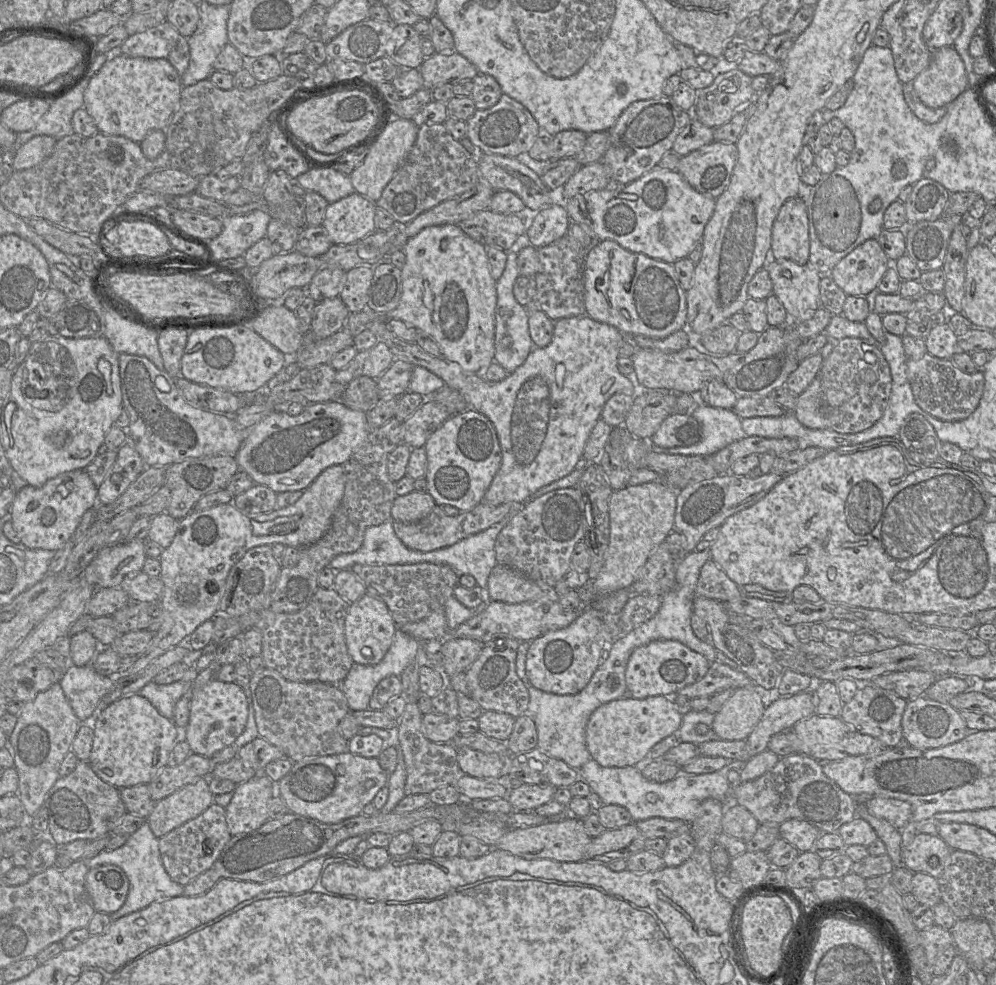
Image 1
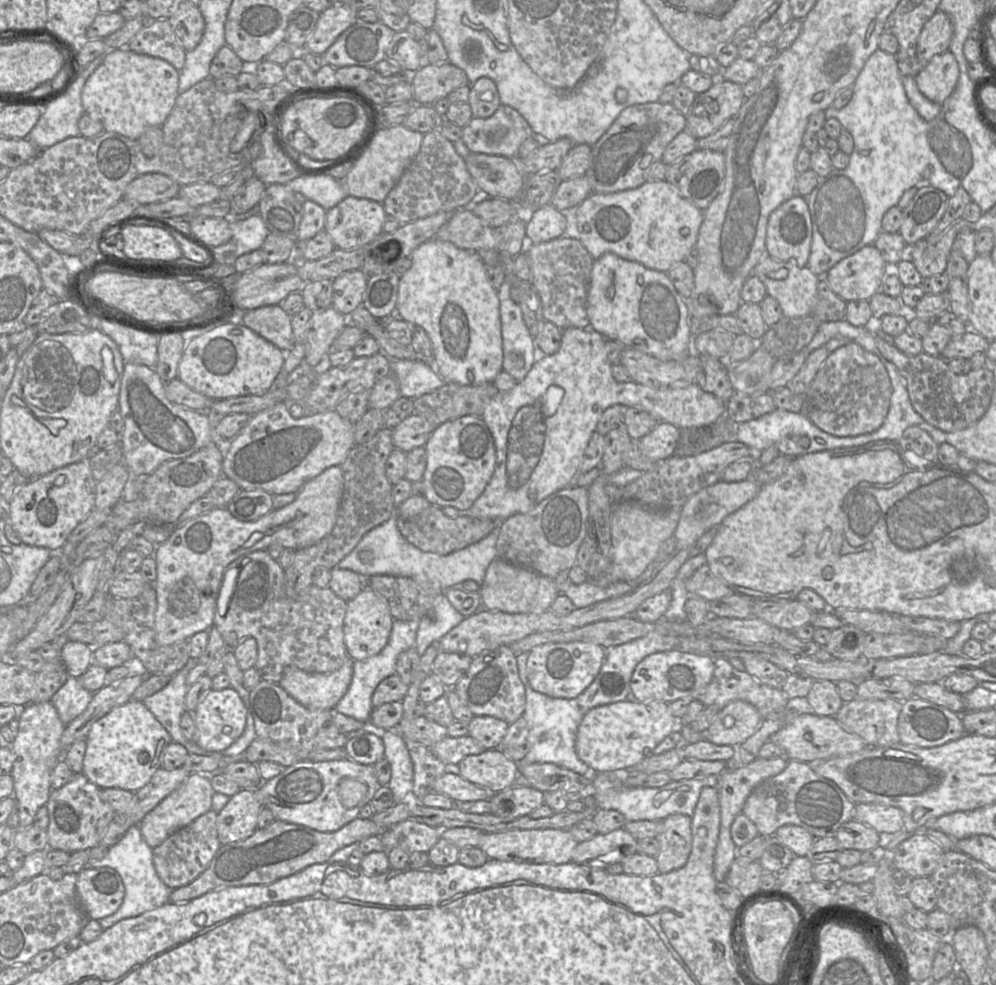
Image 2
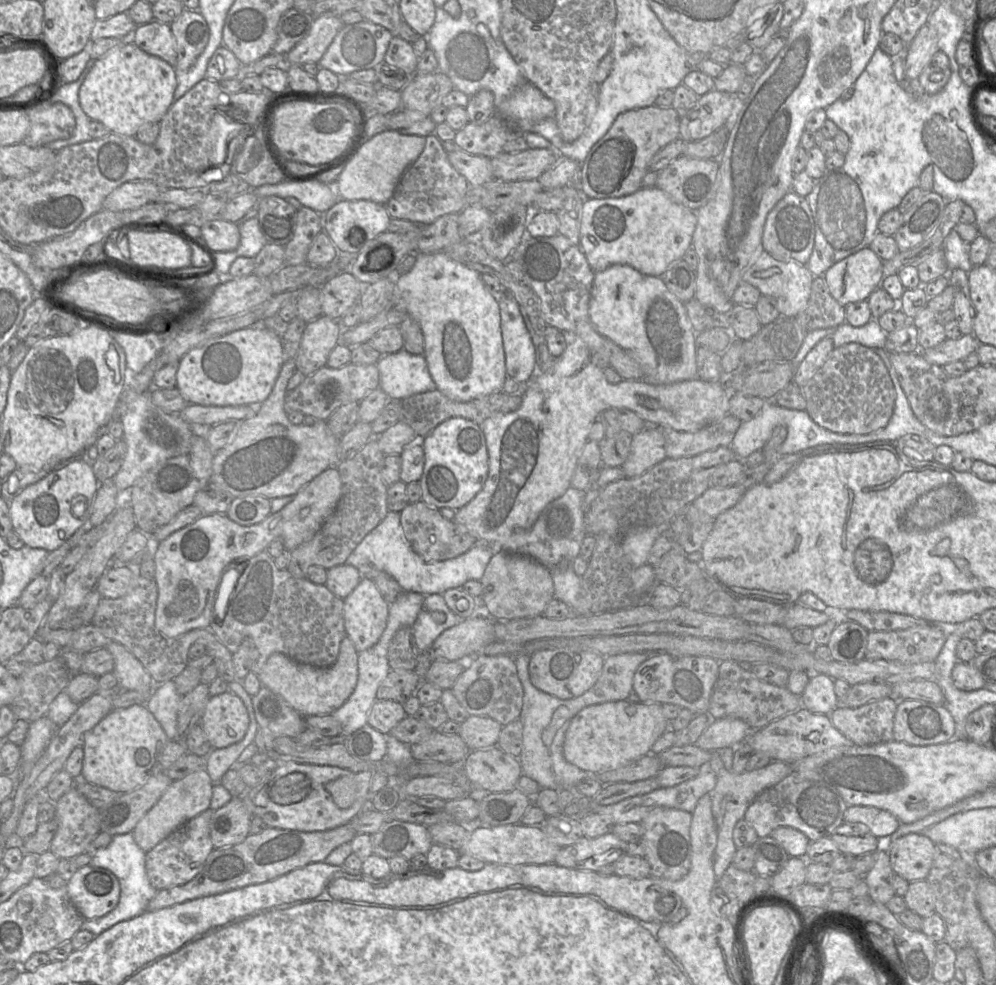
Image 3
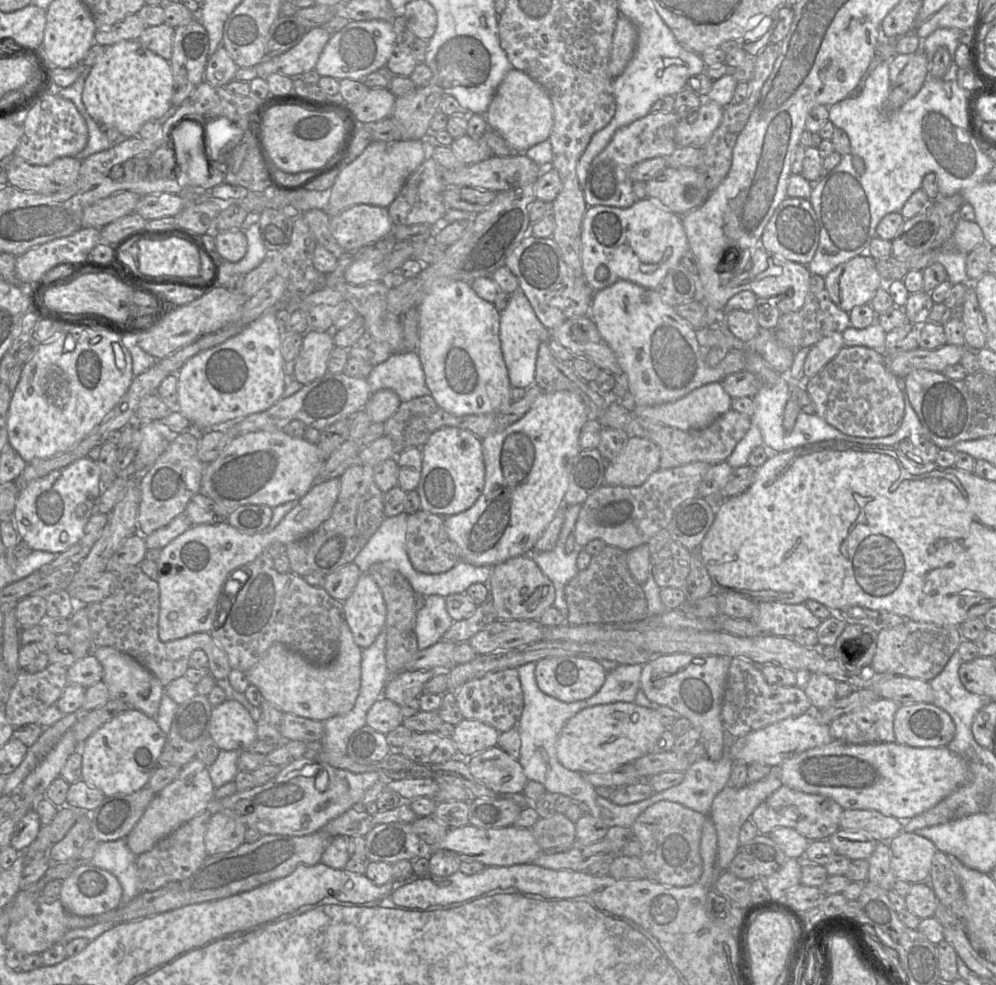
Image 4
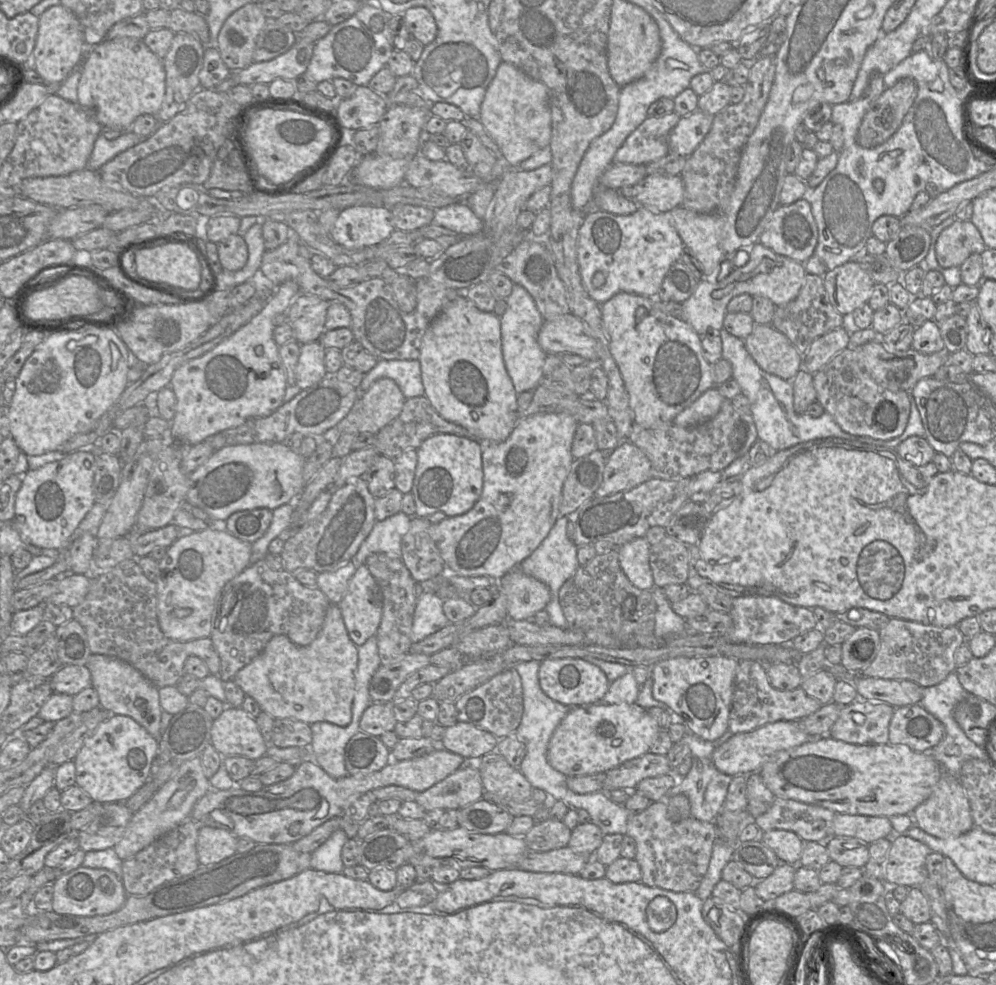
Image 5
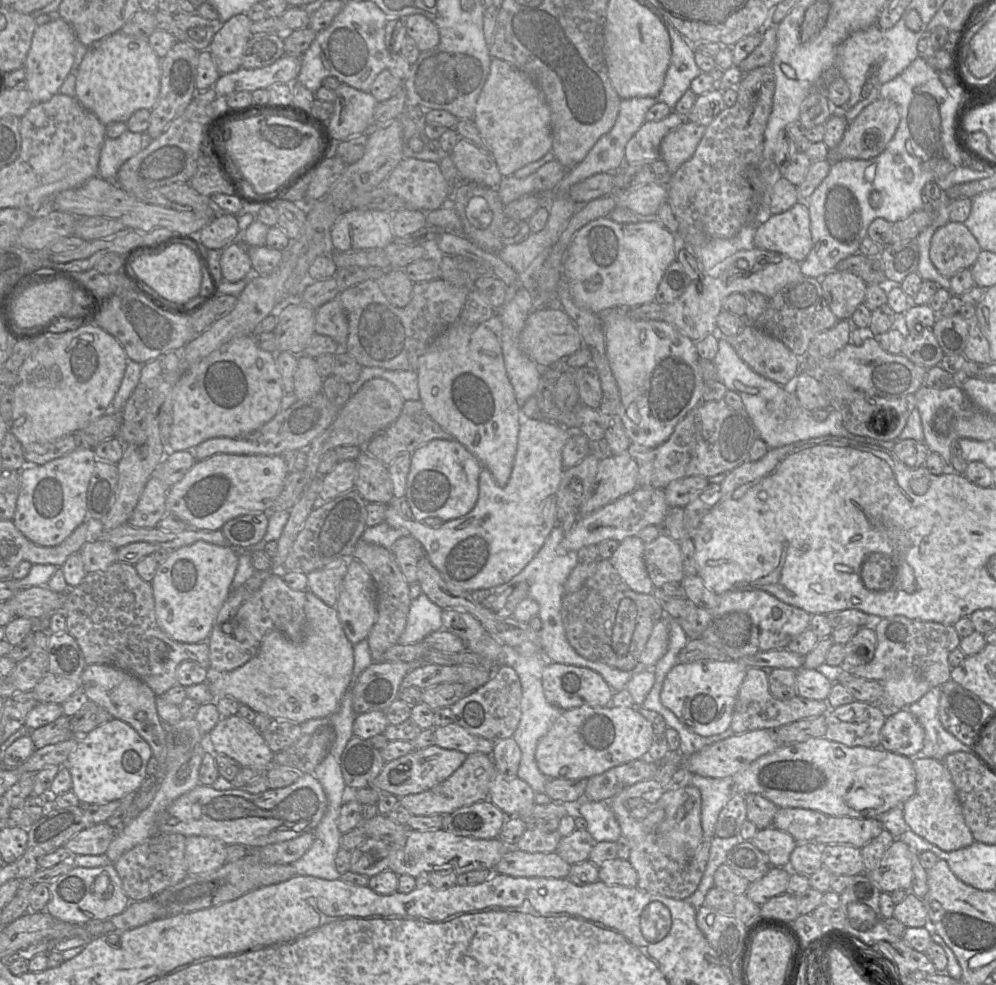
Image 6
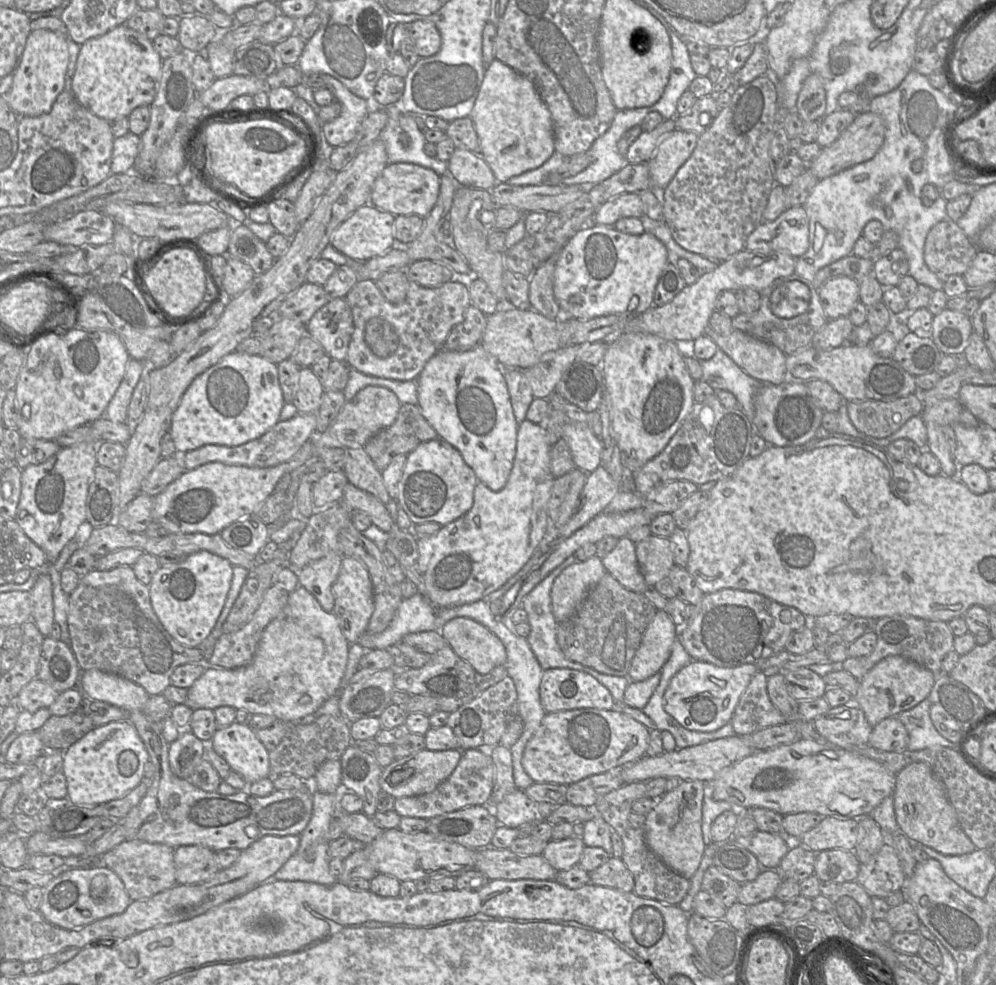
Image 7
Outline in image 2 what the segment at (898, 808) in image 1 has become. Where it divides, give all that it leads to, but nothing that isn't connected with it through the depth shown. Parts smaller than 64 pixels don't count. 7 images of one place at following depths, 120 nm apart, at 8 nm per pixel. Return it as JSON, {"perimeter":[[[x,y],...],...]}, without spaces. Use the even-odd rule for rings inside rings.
{"perimeter":[[[856,804],[853,820],[872,827],[883,837],[892,836],[904,829],[903,811],[893,806]]]}

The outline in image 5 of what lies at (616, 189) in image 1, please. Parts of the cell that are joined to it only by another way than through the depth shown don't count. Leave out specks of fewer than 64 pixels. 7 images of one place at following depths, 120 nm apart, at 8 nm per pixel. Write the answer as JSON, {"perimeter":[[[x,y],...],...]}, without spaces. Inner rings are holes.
{"perimeter":[[[639,206],[630,215],[615,215],[599,209],[586,211],[583,223],[578,232],[577,257],[582,285],[589,296],[599,305],[620,292],[656,298],[662,282],[670,267],[680,260],[684,243],[667,214],[652,212]],[[597,271],[606,275],[606,282],[601,288],[594,288],[592,277]]]}

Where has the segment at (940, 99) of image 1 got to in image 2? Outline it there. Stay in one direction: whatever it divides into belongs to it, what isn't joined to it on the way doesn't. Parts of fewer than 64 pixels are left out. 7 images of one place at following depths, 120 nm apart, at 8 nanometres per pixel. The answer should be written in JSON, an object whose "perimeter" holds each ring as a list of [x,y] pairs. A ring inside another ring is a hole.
{"perimeter":[[[947,50],[933,56],[914,79],[924,97],[942,104],[956,87],[959,66],[954,55]]]}

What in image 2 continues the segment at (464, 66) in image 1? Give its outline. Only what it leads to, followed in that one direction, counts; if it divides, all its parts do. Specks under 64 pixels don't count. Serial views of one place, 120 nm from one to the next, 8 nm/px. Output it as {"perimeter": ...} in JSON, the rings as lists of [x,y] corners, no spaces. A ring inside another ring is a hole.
{"perimeter":[[[448,61],[443,64],[423,63],[411,74],[413,100],[419,105],[433,105],[460,86],[468,84],[466,73]]]}

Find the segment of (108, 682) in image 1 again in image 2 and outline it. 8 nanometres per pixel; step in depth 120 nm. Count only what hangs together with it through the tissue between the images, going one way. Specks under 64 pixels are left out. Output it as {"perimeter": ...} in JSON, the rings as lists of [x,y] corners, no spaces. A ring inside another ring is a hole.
{"perimeter":[[[69,676],[50,701],[66,725],[85,711],[93,695],[80,684],[77,677]]]}

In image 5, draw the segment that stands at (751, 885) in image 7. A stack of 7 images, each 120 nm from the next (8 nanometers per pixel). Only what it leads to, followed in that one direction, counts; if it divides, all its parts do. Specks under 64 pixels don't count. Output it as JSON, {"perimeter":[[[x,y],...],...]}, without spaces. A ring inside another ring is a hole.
{"perimeter":[[[780,863],[766,878],[753,884],[758,897],[772,903],[777,897],[794,890],[794,876],[797,865]]]}

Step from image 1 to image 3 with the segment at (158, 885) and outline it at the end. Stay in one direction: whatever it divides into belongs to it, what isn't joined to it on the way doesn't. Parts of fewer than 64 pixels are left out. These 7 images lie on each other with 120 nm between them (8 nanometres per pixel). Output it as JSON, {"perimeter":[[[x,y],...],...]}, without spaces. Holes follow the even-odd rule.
{"perimeter":[[[132,832],[113,836],[108,846],[95,852],[88,866],[105,868],[112,872],[120,884],[120,898],[116,907],[106,915],[84,919],[82,930],[88,930],[97,936],[115,924],[134,918],[146,911],[149,901],[155,896],[157,890],[150,884],[147,877],[145,855],[146,852],[136,844]]]}

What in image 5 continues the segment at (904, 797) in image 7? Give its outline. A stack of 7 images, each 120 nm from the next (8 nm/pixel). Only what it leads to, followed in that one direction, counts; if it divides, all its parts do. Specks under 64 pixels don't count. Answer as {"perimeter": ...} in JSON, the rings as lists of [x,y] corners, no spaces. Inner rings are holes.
{"perimeter":[[[944,772],[931,795],[912,812],[915,825],[938,838],[957,837],[974,827],[966,792],[959,779]]]}

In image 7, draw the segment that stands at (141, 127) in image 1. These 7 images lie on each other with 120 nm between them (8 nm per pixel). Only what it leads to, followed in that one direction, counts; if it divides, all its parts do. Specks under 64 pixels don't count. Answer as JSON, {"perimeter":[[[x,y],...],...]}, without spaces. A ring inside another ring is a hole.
{"perimeter":[[[122,24],[81,45],[71,90],[82,106],[113,122],[128,117],[139,106],[151,105],[157,93],[162,62],[151,40]]]}

